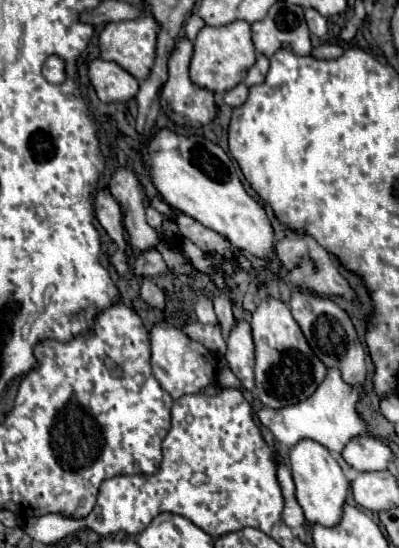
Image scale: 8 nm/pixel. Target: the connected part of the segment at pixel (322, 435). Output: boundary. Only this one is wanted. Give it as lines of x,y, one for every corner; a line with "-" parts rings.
328,369
324,381
318,385
318,389
302,403
296,403
292,407
282,407
282,409
260,409
258,419
262,425
266,425
278,443
284,443
288,447
294,447
300,439
310,437
316,439
320,445
328,447
330,451
342,451
346,443
354,437
368,437
368,425
358,413
358,401
362,401
362,393
358,387
348,385
340,371

